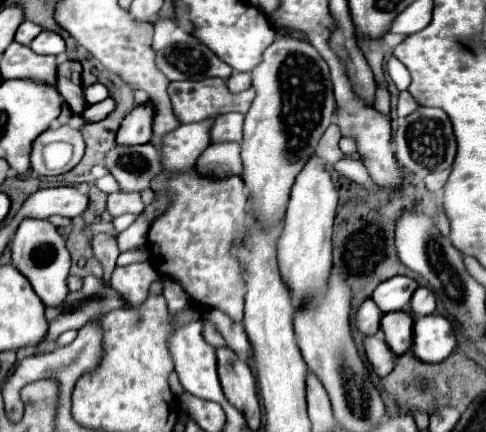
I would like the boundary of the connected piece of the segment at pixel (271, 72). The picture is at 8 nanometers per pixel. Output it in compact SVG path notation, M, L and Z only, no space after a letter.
M276 37L276 41L264 51L262 63L258 65L258 69L252 71L252 87L256 89L256 99L252 101L252 107L244 119L242 179L248 191L250 205L254 205L254 213L258 213L258 217L270 217L270 221L276 221L286 213L286 203L290 199L290 185L294 183L298 169L302 169L302 165L314 155L322 133L332 123L336 101L326 61L310 43L292 37Z

